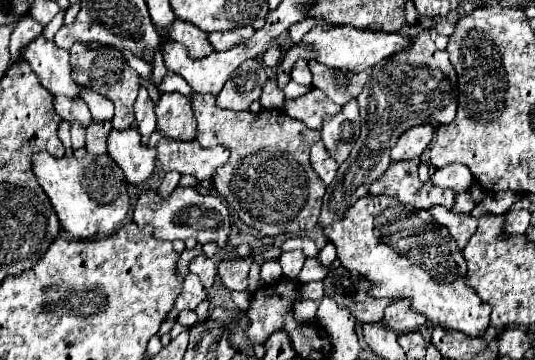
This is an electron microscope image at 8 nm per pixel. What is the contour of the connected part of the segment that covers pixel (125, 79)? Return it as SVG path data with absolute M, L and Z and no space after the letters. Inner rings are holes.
M76 42L70 48L70 62L72 62L72 78L74 78L76 84L86 86L86 88L90 88L94 92L102 92L106 98L110 98L114 102L116 114L114 114L112 126L116 130L130 128L132 122L134 122L132 106L134 106L134 100L136 100L138 90L140 90L140 76L128 66L126 56L116 48L108 48L108 46L88 48L86 44Z

